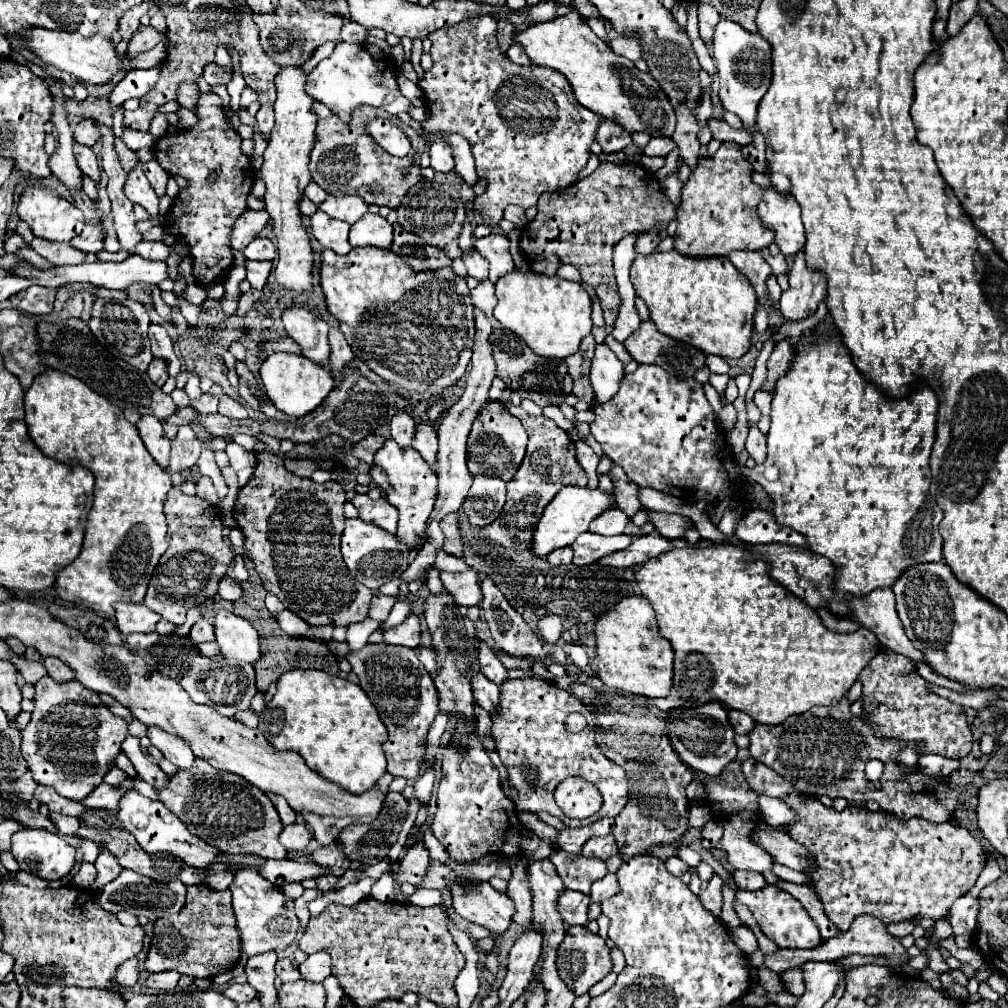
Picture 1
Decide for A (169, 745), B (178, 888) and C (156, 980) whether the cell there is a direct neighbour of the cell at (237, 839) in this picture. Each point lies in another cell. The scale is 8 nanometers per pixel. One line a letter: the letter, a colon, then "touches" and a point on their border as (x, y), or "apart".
A: touches (190, 768)
B: apart
C: apart

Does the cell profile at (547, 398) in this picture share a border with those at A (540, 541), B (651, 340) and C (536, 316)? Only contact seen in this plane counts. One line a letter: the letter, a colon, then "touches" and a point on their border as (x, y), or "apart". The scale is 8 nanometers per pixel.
A: apart
B: apart
C: touches (537, 353)

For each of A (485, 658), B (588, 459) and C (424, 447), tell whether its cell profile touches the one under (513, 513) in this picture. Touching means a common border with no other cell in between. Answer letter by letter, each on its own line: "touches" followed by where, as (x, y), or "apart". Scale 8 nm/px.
A: apart
B: touches (580, 465)
C: apart

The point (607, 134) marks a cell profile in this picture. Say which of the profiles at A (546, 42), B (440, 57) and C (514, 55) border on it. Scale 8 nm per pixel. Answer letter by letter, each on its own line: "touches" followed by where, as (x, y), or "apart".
A: touches (618, 125)
B: touches (597, 129)
C: apart

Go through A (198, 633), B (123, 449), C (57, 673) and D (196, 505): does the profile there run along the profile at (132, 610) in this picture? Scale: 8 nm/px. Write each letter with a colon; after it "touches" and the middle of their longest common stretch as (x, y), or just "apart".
A: apart
B: touches (123, 601)
C: apart
D: touches (151, 609)

